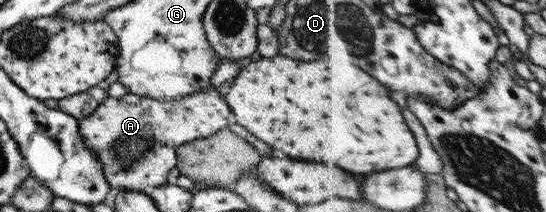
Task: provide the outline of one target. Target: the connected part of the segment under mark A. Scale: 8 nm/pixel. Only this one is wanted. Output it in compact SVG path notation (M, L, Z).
M212 87L181 96L177 100L157 100L135 94L123 97L107 96L91 114L77 120L77 133L83 145L95 151L109 189L142 192L145 187L154 188L168 182L167 173L175 166L175 149L179 145L225 129L229 115L231 110L228 105L219 98L217 90Z

